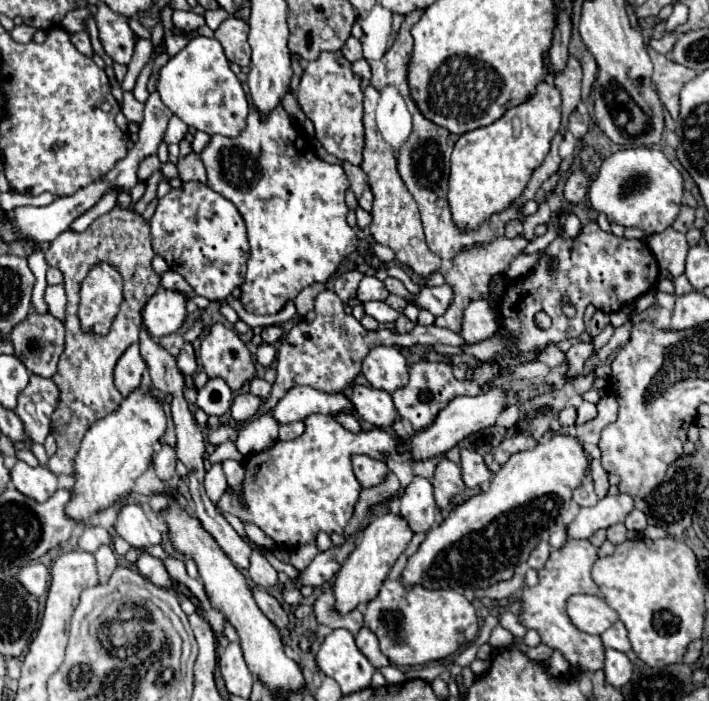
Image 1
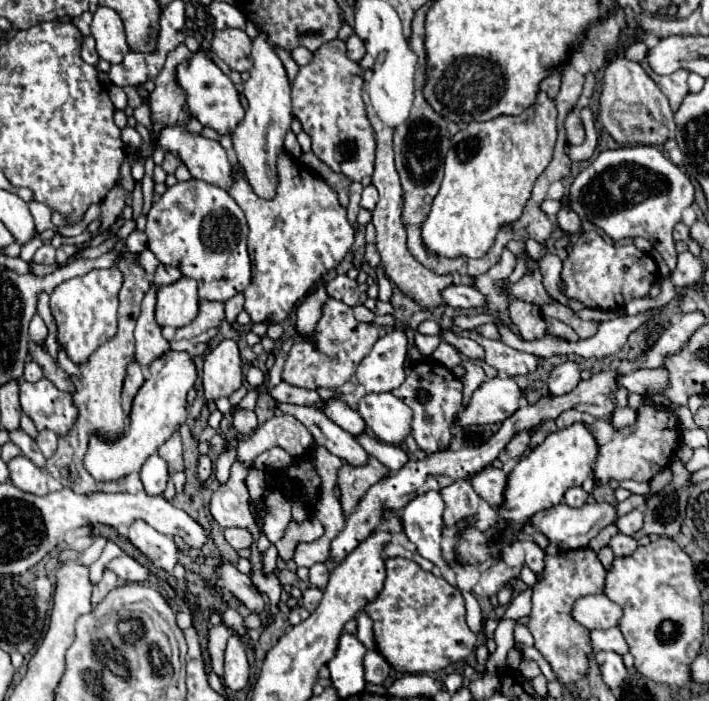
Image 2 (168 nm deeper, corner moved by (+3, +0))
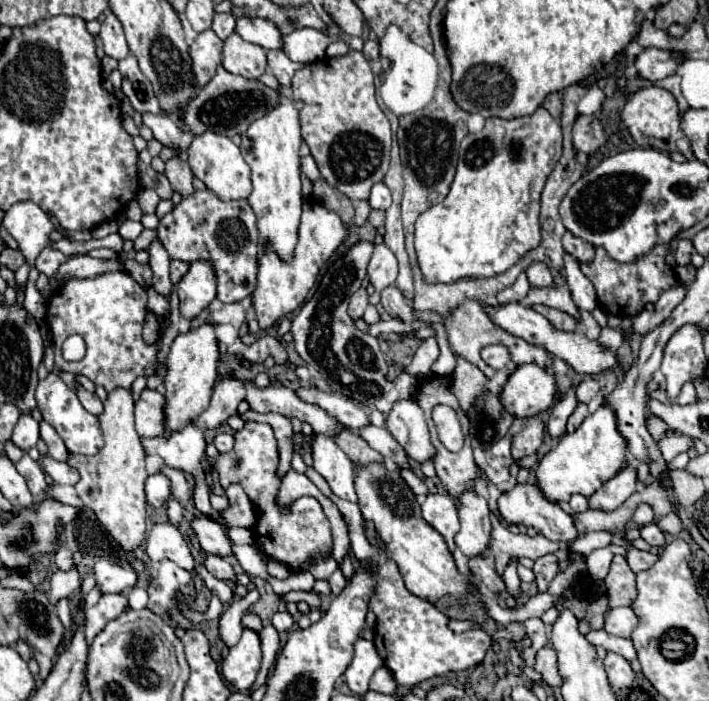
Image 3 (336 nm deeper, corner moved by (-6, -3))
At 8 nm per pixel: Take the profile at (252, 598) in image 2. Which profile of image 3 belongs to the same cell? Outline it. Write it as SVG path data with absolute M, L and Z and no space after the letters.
M206 555L206 561L204 561L206 569L216 577L216 579L226 579L230 583L236 583L236 571L234 567L224 559L224 557L218 557L218 555Z

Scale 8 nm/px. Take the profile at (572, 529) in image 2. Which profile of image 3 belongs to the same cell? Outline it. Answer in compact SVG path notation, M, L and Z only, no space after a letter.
M516 483L512 489L504 491L504 493L498 497L498 511L500 511L500 515L502 515L508 523L522 525L522 527L534 527L540 535L546 535L546 539L572 543L572 541L578 537L578 531L576 531L576 527L574 527L574 517L572 517L570 513L566 513L558 503L546 501L536 485Z

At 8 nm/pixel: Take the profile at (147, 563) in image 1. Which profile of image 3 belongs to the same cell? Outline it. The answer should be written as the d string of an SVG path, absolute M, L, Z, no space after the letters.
M108 559L96 561L94 573L96 573L96 583L102 589L102 593L122 593L122 591L132 589L138 581L138 575L132 567L122 567Z

